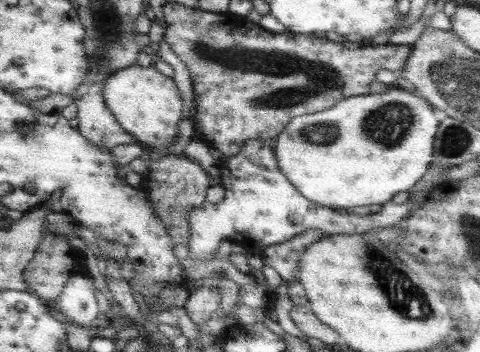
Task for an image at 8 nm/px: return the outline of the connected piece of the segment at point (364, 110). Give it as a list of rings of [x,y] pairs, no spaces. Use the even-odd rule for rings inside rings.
[[[394,84],[385,92],[348,96],[331,108],[295,116],[271,142],[273,158],[277,171],[313,204],[333,210],[383,204],[397,192],[409,192],[417,180],[425,177],[433,158],[433,137],[439,118],[427,100]]]

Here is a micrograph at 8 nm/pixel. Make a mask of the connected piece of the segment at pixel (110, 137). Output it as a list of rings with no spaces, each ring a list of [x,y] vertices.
[[[101,92],[94,95],[83,94],[73,100],[77,113],[76,129],[93,146],[113,148],[119,144],[133,144],[136,140],[119,126],[113,114],[109,112]]]

